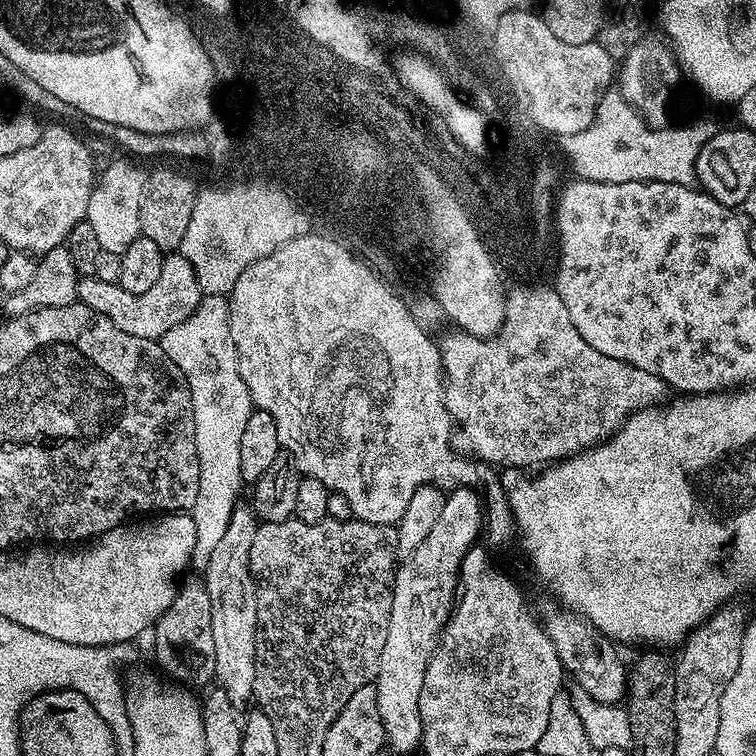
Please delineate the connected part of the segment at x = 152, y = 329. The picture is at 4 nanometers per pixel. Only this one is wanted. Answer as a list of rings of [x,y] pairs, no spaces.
[[[179,254],[165,255],[162,275],[150,290],[146,290],[146,294],[130,294],[130,290],[122,290],[122,286],[111,279],[96,279],[81,279],[76,291],[79,303],[90,306],[90,310],[98,310],[98,314],[106,314],[106,318],[110,318],[110,322],[120,330],[126,330],[126,334],[147,340],[159,341],[161,336],[174,330],[174,326],[186,322],[186,318],[196,313],[202,299],[194,266]]]

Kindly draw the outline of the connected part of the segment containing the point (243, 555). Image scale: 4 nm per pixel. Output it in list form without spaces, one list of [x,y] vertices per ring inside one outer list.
[[[237,506],[230,526],[226,526],[226,534],[202,570],[210,594],[210,630],[214,630],[214,680],[226,690],[237,710],[249,707],[256,677],[256,580],[250,570],[250,545],[257,527],[256,513],[251,507]]]

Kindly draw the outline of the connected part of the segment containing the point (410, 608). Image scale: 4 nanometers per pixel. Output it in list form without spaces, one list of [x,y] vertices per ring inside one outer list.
[[[458,486],[445,495],[438,522],[434,522],[418,550],[407,553],[396,570],[390,626],[374,681],[384,739],[387,747],[396,752],[412,752],[415,748],[417,751],[424,739],[424,719],[420,713],[422,682],[458,599],[464,555],[479,541],[479,536],[481,539],[486,528],[486,504],[476,491],[472,486]]]

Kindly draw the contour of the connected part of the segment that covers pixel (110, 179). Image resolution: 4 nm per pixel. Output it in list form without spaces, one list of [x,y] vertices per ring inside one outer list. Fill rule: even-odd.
[[[131,159],[116,160],[104,173],[95,177],[90,194],[90,206],[86,217],[87,224],[92,227],[93,234],[99,247],[106,253],[113,252],[113,257],[119,258],[134,242],[134,238],[141,236],[140,231],[140,203],[144,193],[145,169],[140,169]]]

